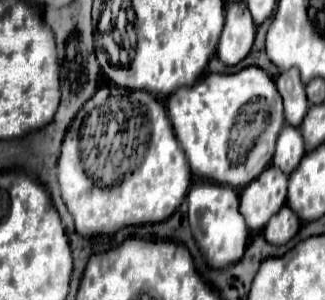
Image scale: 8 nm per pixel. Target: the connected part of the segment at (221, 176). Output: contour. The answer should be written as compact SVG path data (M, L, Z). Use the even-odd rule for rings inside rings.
M247 67L247 69L243 69L239 73L233 73L233 75L209 73L203 79L199 79L195 85L181 87L179 91L175 91L169 97L167 113L169 113L169 119L173 123L175 135L177 135L179 143L181 143L185 155L187 155L191 173L199 179L209 179L209 181L215 181L215 183L237 185L237 187L245 187L247 183L251 183L251 179L255 179L263 169L269 167L273 151L275 151L277 135L279 135L281 127L285 125L283 103L281 103L279 91L277 91L273 79L259 67ZM257 97L263 97L273 105L271 107L271 111L273 111L271 117L273 119L271 119L271 127L265 135L267 145L259 147L259 169L247 169L245 177L239 179L241 175L229 175L229 169L231 169L231 161L229 161L229 155L227 155L229 153L229 133L231 133L233 123L235 123L237 111L245 103L249 103Z

